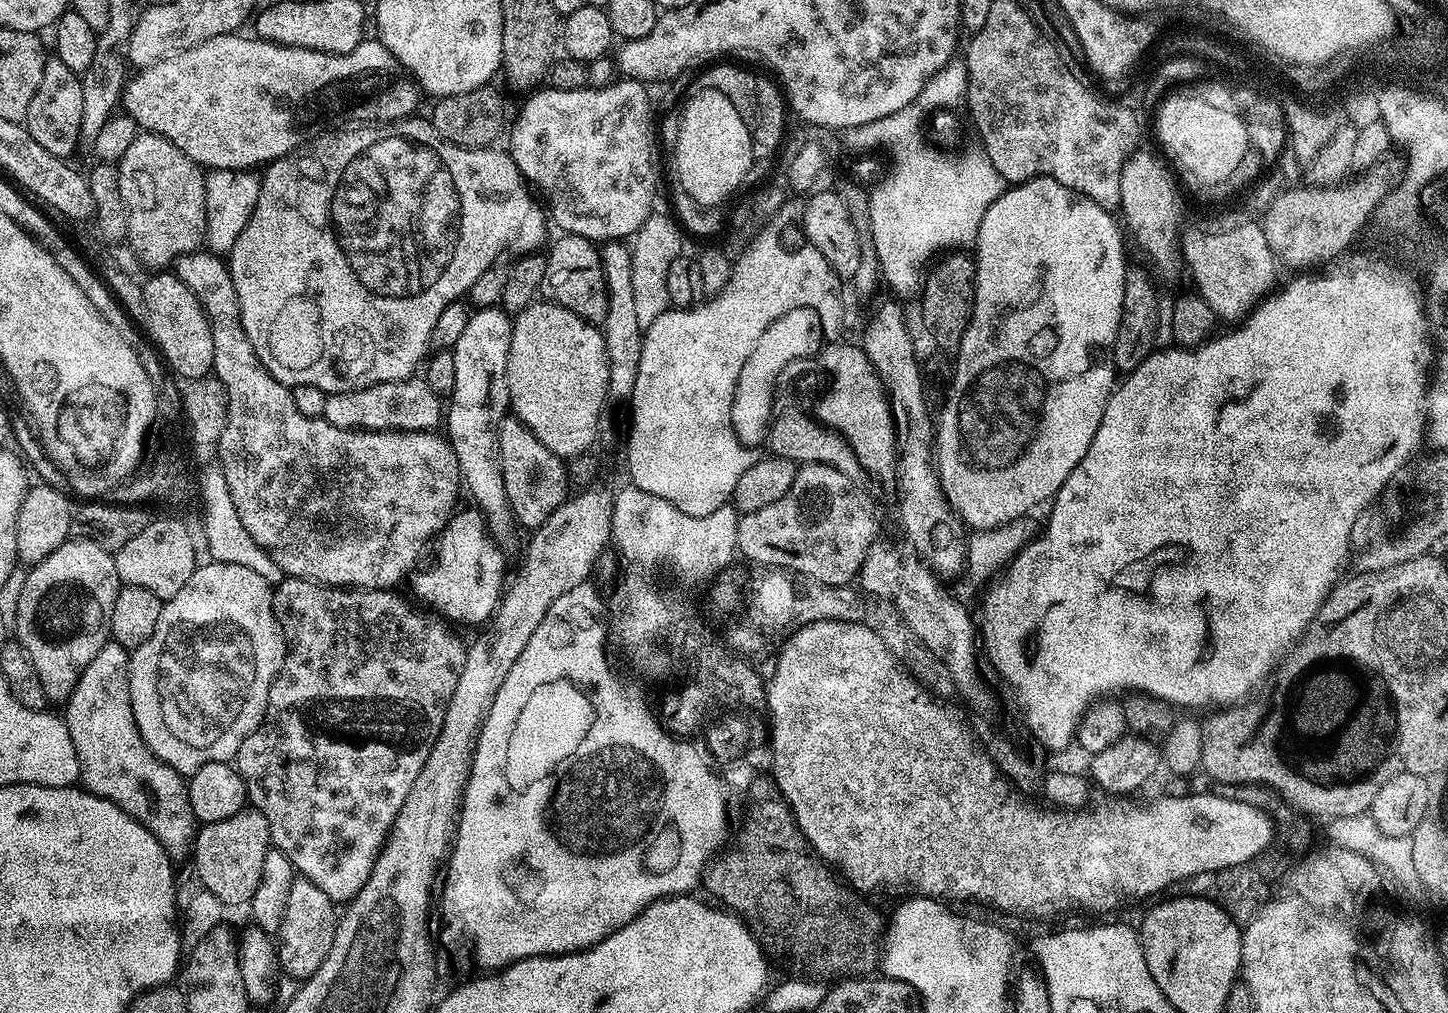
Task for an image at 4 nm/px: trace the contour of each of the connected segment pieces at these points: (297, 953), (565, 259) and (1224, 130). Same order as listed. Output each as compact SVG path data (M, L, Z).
M297 875L296 881L290 886L290 894L286 901L286 914L282 914L282 926L278 933L278 964L288 976L293 976L296 982L309 980L316 973L318 966L326 962L326 954L330 954L330 946L334 946L334 934L338 923L338 908L314 882L310 882L304 876Z
M571 234L557 235L557 240L551 241L546 255L546 278L542 278L540 287L543 299L551 300L554 304L560 304L566 310L574 310L584 320L588 320L594 325L603 325L606 314L608 313L608 281L604 275L604 263L600 260L600 248L595 243L581 236Z
M1181 94L1169 95L1159 105L1159 110L1156 132L1164 143L1165 153L1169 157L1180 156L1180 160L1184 160L1192 172L1200 172L1204 180L1220 180L1220 176L1228 176L1232 168L1245 163L1244 155L1250 152L1249 127L1236 112L1225 115L1199 101L1185 100Z

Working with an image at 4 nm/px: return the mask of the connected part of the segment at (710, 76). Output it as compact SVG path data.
M716 62L708 67L703 69L705 72L700 76L699 87L704 90L726 94L726 98L730 98L730 102L734 102L734 110L738 110L742 122L746 122L748 127L748 133L752 139L753 157L757 161L770 159L779 150L780 143L784 140L783 126L772 124L776 120L775 100L776 92L778 96L777 85L771 79L768 79L768 81L763 80L760 76L755 76L751 72L751 70L753 71L751 67L741 66L736 62Z

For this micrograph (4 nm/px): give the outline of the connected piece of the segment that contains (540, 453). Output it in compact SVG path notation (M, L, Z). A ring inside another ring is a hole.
M511 414L505 415L500 423L500 461L513 517L521 520L528 530L540 528L542 522L546 522L546 518L550 518L570 495L565 461L542 446L539 438Z

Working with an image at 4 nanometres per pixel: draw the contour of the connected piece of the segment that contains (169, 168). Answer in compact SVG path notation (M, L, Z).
M141 131L126 154L118 162L120 169L120 189L126 202L128 215L127 243L132 244L134 251L148 270L164 270L175 265L180 256L197 251L204 238L204 182L205 173L199 164L195 164L174 142L162 138L153 132Z

